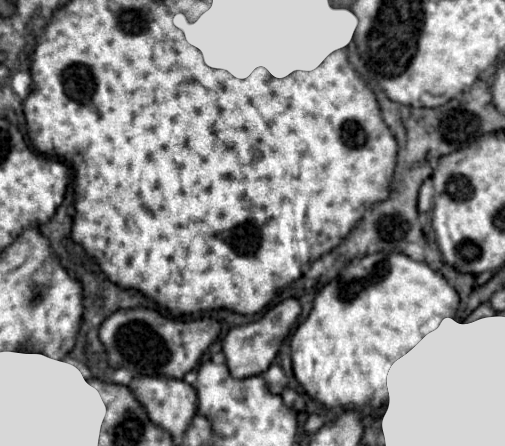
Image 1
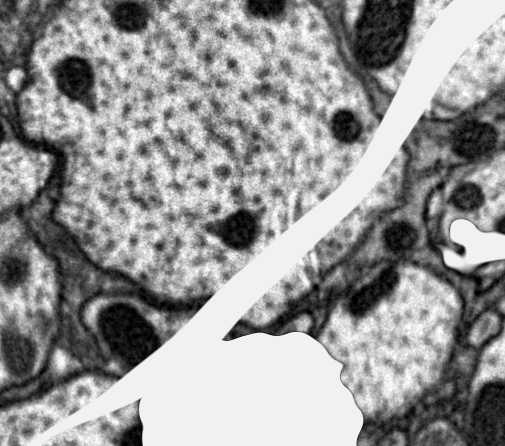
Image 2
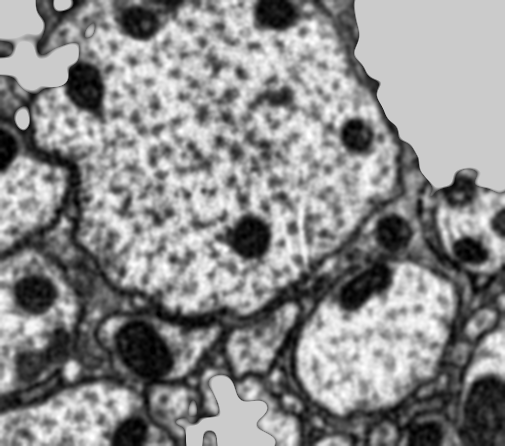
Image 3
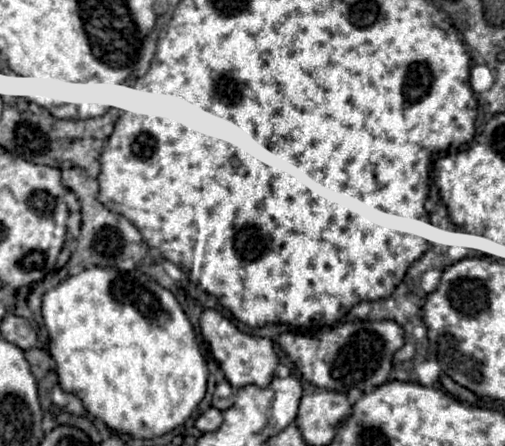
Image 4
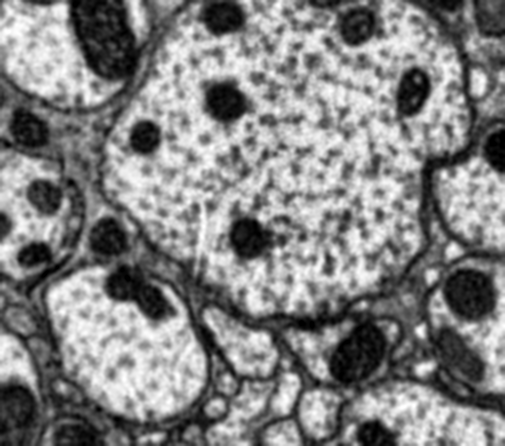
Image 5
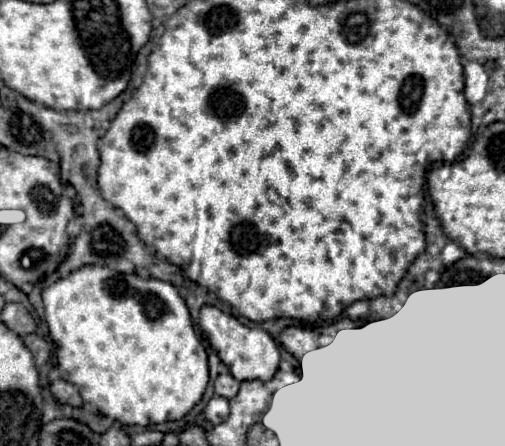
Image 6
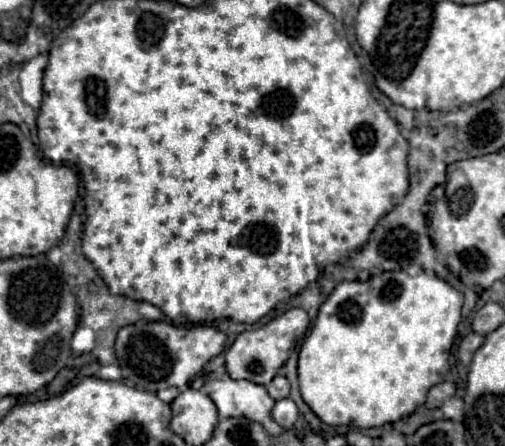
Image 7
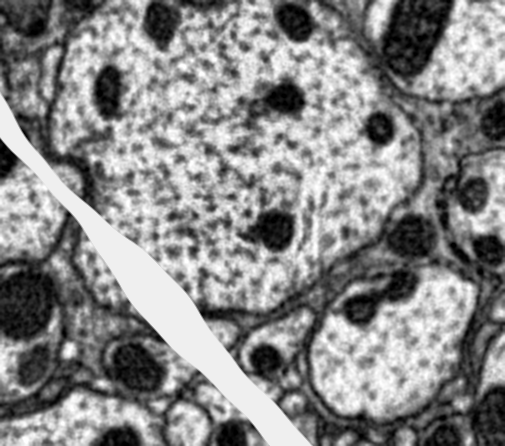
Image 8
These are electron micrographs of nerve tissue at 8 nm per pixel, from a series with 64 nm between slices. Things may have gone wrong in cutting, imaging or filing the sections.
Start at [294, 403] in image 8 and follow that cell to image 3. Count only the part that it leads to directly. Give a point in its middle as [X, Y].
[292, 403]

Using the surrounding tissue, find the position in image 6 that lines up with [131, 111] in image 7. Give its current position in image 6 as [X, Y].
[373, 111]

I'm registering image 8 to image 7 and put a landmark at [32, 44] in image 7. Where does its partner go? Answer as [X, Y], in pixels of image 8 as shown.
[48, 32]

